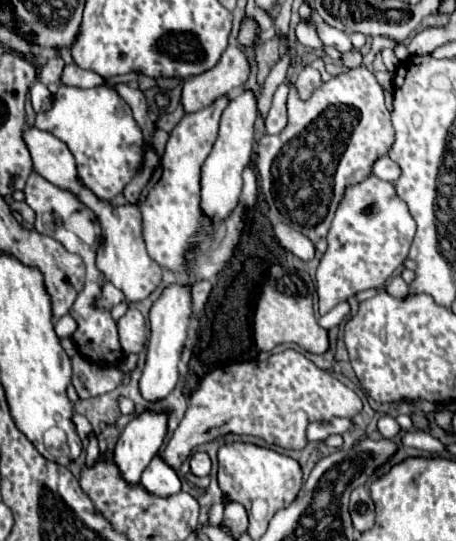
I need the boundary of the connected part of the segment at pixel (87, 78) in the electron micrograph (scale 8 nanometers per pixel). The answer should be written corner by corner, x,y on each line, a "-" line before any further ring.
67,65
63,75
61,75
63,85
73,85
73,87
97,87
103,85
103,77
99,77
95,71
85,71
77,65

